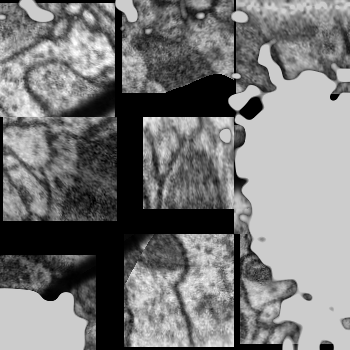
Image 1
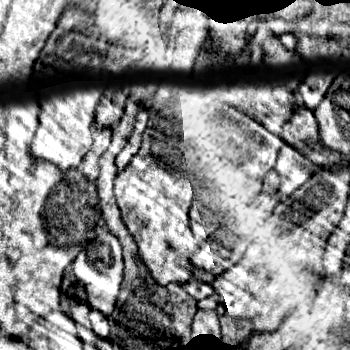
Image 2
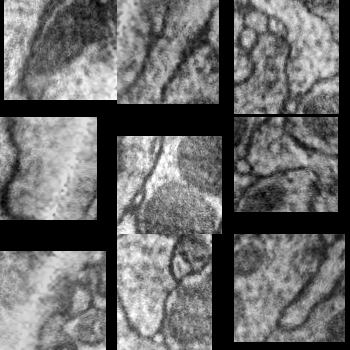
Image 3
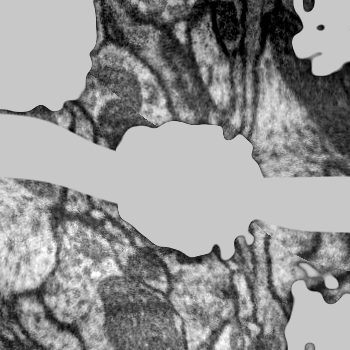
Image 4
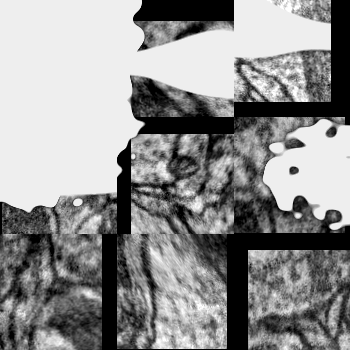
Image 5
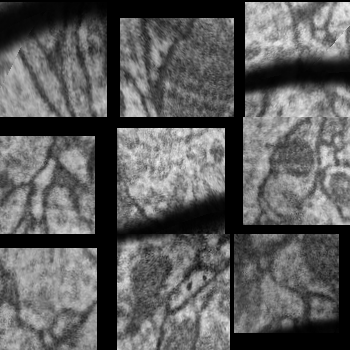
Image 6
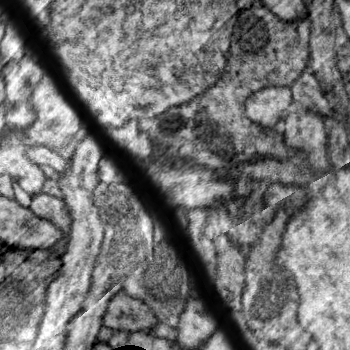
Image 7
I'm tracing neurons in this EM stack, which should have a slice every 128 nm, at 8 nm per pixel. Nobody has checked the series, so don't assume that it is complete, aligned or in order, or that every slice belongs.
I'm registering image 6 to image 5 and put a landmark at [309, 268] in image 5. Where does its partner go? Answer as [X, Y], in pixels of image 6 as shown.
[187, 187]

